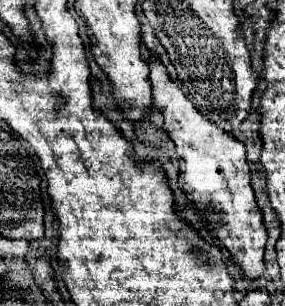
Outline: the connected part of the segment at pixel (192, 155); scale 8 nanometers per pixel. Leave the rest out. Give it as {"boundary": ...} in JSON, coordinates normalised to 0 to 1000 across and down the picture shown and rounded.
{"boundary":[[[526,176],[512,196],[526,222],[526,281],[533,281],[533,327],[540,346],[575,379],[575,418],[596,438],[596,451],[618,471],[625,523],[632,523],[632,614],[660,634],[667,660],[688,667],[688,680],[709,693],[709,712],[723,719],[723,745],[744,758],[744,778],[772,784],[786,810],[807,817],[828,863],[842,863],[863,908],[905,908],[926,889],[926,804],[933,804],[933,745],[919,732],[919,693],[898,673],[891,627],[877,608],[877,556],[856,516],[856,471],[835,464],[814,438],[772,425],[744,392],[730,392],[702,359],[681,353],[681,340],[646,314],[646,301],[596,261],[582,216],[561,203],[547,176]]]}

